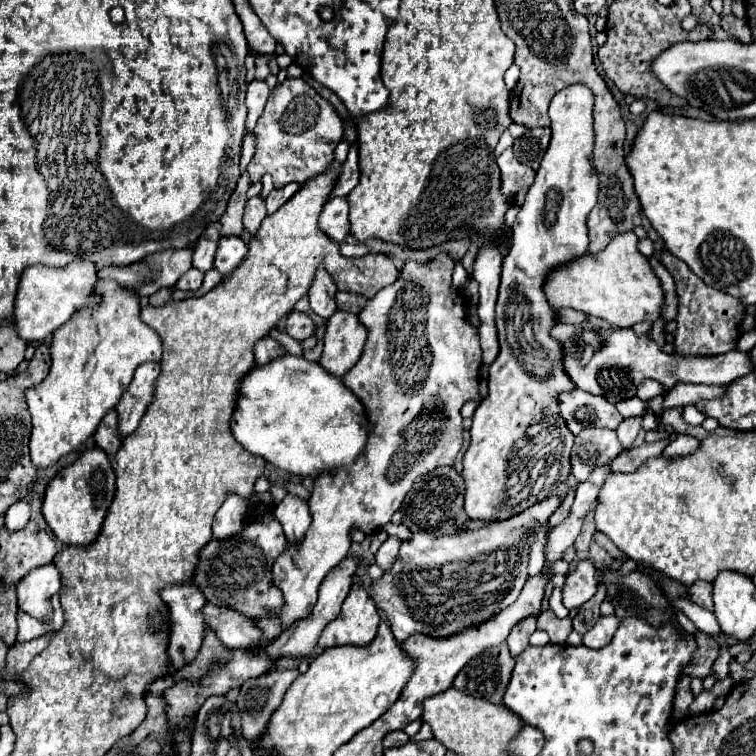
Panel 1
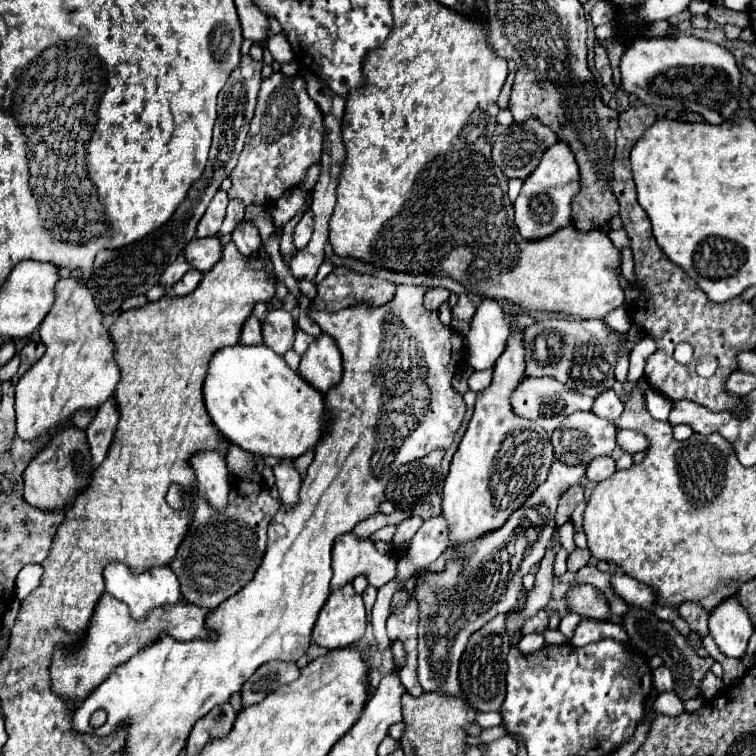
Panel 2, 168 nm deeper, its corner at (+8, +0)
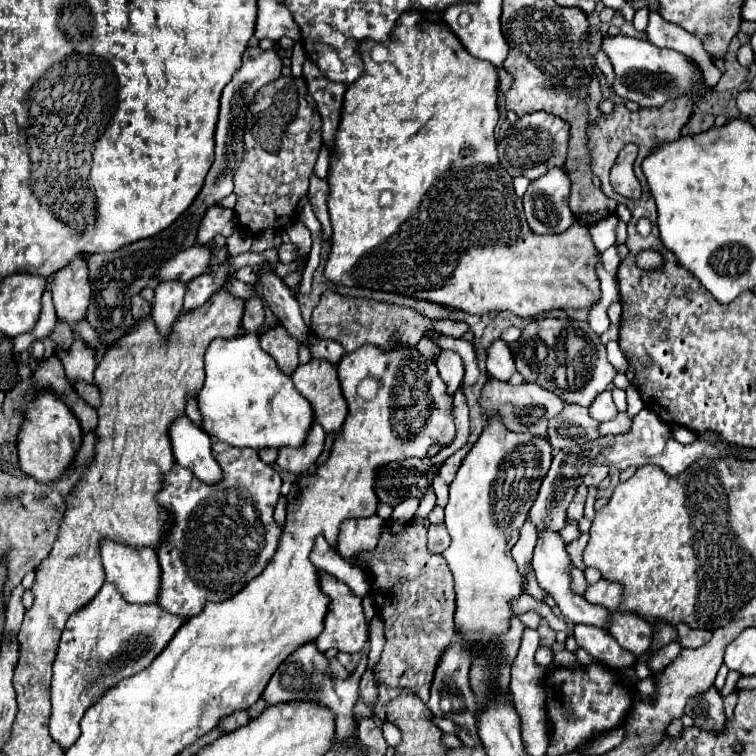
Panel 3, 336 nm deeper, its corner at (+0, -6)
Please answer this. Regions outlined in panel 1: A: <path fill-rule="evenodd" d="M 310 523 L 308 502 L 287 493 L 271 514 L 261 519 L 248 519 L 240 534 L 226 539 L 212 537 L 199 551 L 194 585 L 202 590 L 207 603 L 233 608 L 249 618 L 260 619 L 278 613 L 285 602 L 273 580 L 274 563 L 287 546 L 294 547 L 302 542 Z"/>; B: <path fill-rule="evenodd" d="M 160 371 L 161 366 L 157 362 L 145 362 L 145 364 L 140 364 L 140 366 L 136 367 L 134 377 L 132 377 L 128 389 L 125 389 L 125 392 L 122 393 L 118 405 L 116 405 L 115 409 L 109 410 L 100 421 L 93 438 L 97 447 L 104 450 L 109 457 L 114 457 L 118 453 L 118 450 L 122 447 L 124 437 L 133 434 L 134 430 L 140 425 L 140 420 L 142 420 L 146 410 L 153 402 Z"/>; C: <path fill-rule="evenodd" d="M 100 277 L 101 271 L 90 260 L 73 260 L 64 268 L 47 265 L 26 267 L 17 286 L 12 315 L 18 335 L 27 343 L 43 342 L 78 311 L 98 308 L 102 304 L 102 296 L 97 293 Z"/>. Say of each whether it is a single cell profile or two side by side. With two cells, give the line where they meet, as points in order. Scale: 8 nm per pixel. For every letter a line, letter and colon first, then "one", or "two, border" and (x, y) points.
A: two, border (272, 512), (272, 515), (281, 527), (286, 539), (285, 542), (288, 545)
B: two, border (115, 409), (117, 413), (117, 429), (125, 436)
C: one

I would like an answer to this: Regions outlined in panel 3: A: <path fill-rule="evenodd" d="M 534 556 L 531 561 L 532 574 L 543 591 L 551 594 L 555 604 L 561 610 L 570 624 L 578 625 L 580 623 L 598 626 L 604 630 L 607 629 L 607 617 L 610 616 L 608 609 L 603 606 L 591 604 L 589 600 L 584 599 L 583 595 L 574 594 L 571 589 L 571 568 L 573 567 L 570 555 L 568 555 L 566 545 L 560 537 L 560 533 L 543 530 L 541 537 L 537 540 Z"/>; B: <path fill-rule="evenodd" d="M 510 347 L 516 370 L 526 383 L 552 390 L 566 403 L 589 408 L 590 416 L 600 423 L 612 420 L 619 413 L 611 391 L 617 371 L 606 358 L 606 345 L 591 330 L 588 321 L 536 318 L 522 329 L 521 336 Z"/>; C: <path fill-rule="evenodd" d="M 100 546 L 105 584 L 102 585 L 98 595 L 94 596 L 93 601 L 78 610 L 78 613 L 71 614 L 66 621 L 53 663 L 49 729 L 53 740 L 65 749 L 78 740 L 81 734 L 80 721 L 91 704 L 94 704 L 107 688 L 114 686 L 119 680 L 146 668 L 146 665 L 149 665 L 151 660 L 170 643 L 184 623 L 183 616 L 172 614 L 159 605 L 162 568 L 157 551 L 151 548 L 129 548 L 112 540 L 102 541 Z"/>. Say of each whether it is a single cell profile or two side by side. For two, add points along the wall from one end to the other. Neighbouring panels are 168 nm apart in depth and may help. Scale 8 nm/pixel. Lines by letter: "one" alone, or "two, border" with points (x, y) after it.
A: one
B: two, border (610, 390), (606, 389), (603, 391), (589, 407)
C: two, border (105, 583), (110, 583), (127, 602), (143, 605), (156, 603), (158, 605)

